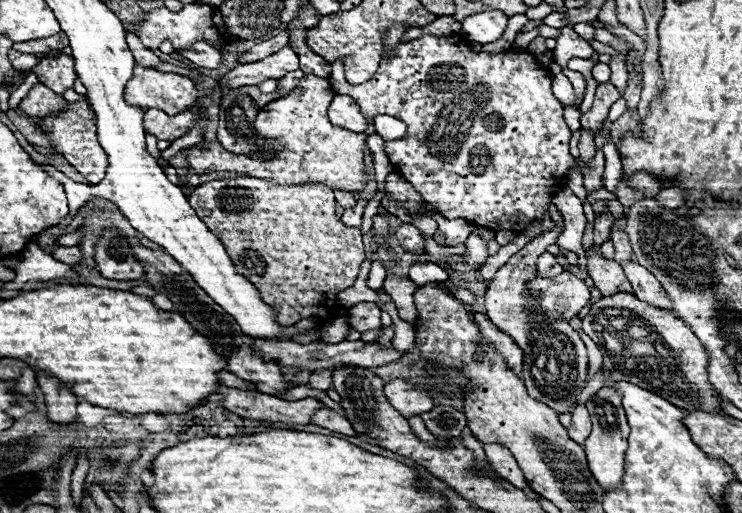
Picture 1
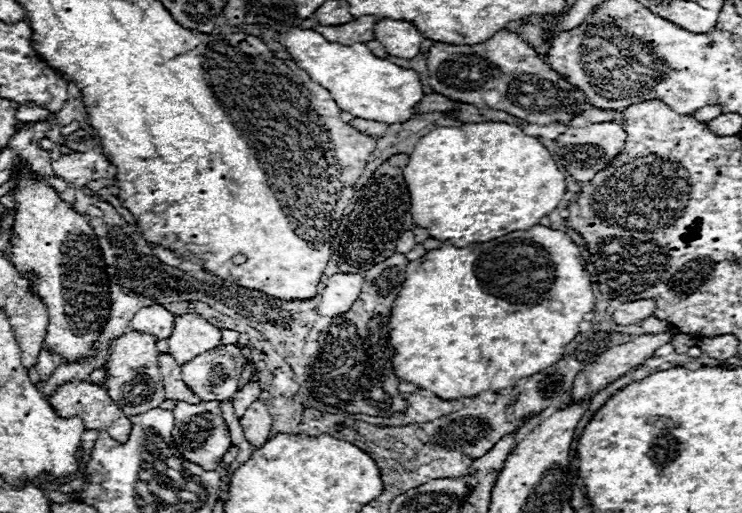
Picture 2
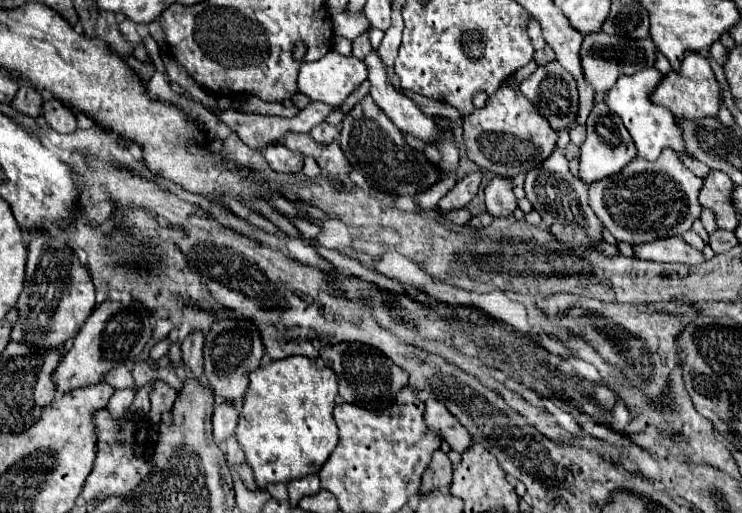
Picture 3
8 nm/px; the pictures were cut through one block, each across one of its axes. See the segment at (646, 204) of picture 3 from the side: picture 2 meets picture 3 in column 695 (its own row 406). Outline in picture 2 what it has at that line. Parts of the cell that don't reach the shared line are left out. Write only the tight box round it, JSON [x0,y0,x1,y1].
[172,400,232,470]

